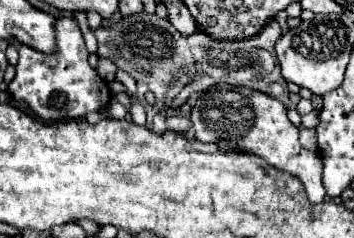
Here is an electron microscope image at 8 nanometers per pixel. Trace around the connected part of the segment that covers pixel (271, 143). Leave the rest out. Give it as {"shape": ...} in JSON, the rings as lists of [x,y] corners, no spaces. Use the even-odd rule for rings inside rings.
{"shape":[[[220,83],[214,85],[214,93],[202,95],[196,105],[192,107],[190,121],[194,127],[194,137],[202,143],[216,143],[216,145],[236,145],[238,151],[254,153],[262,157],[268,165],[286,171],[298,177],[304,187],[310,203],[322,203],[326,199],[322,177],[322,159],[316,151],[308,151],[298,141],[298,127],[290,123],[286,117],[286,107],[260,91],[240,85]]]}

